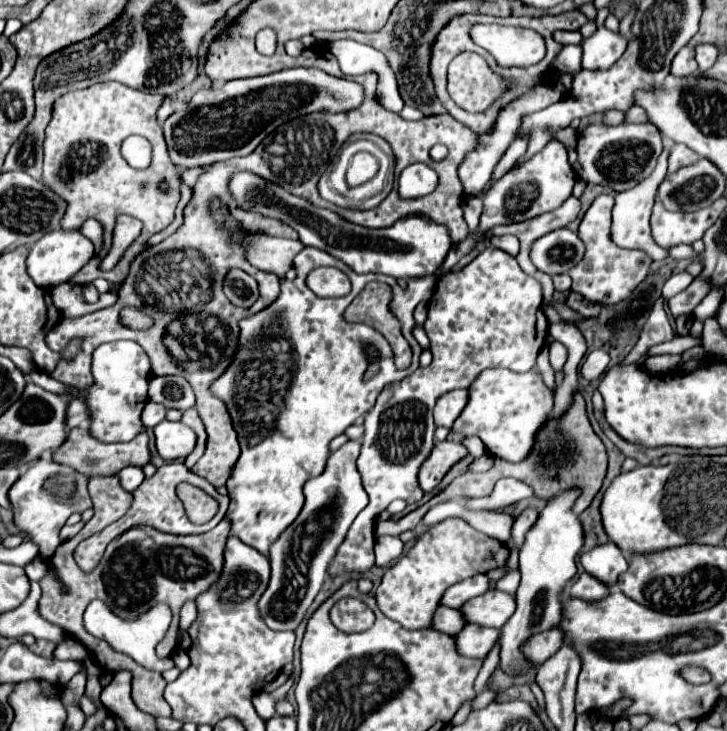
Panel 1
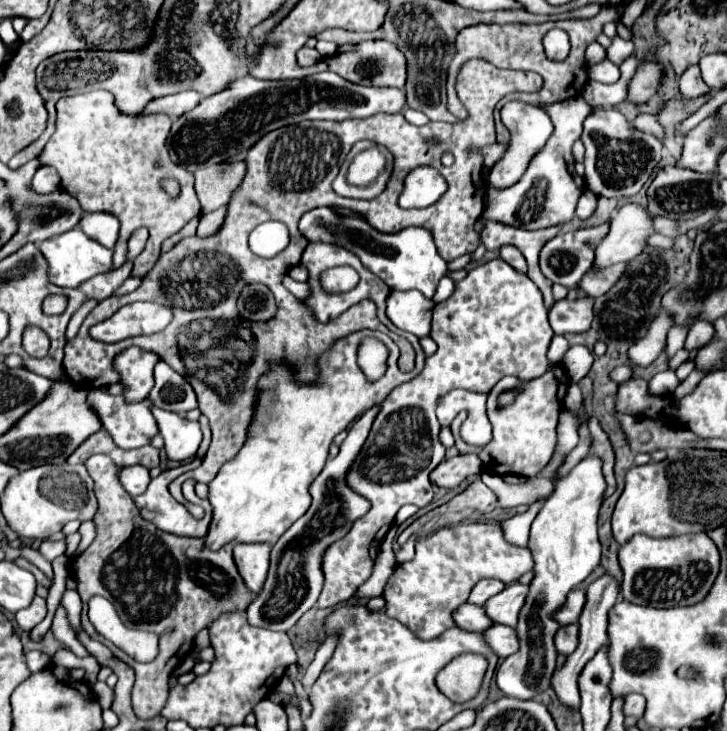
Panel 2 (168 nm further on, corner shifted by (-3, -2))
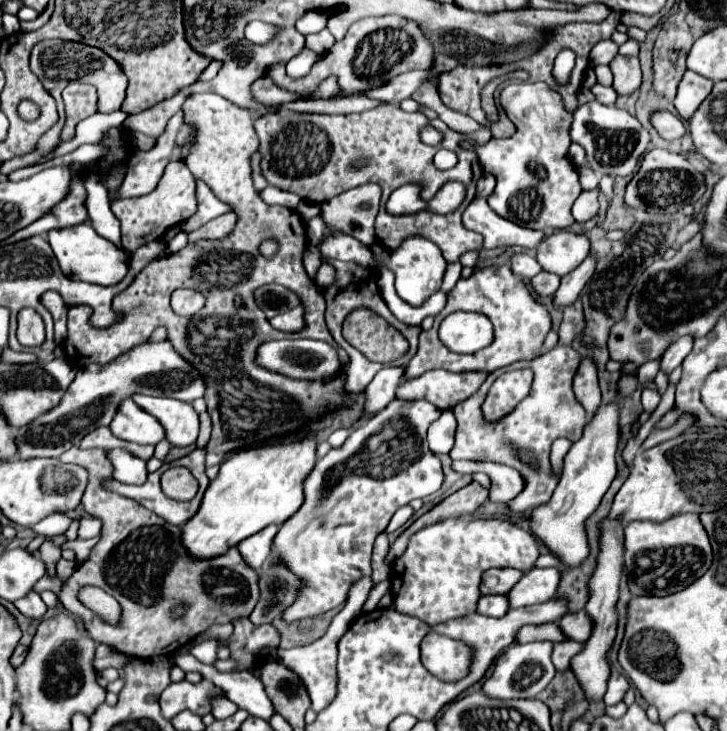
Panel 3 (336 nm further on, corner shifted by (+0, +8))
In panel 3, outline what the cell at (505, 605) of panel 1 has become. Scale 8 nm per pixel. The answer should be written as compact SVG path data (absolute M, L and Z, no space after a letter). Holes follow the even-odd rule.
M556 567L532 569L524 573L524 577L520 579L520 585L516 585L512 593L508 593L508 599L512 601L512 607L546 603L556 595L560 579L562 579L562 573Z

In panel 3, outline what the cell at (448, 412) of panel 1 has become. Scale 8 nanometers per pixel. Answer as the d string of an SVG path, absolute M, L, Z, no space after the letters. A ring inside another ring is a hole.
M430 369L420 377L406 379L396 391L396 397L404 401L424 399L444 411L476 393L486 377L488 375L484 371L452 373L446 369Z

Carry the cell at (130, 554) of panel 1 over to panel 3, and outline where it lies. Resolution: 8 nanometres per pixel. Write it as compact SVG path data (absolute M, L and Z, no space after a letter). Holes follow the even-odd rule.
M72 447L60 455L60 461L82 465L88 471L88 487L84 491L82 505L88 515L98 517L104 523L100 543L92 549L90 557L76 567L58 593L60 603L84 621L86 631L96 643L112 645L116 651L140 659L172 655L210 625L234 623L236 619L252 613L260 597L258 573L246 565L238 549L230 549L224 557L214 557L208 561L188 557L180 545L180 527L168 525L164 519L140 507L132 499L102 489L102 481L112 477L112 465L106 459L104 449ZM84 585L104 589L120 603L122 619L118 627L110 627L80 603L78 591ZM178 603L188 607L184 623L182 619L176 621L170 617L170 609Z

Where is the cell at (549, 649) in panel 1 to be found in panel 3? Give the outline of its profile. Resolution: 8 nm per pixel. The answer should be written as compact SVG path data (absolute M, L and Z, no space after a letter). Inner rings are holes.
M584 609L576 613L566 613L560 625L564 625L564 633L568 633L568 639L574 639L574 641L588 641L594 629L594 621Z

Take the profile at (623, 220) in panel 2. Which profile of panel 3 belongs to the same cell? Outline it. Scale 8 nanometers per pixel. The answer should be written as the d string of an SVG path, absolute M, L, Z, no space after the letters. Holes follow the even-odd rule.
M588 255L576 271L568 273L562 279L558 291L554 293L554 307L556 309L564 309L564 307L572 305L578 299L578 295L580 295L582 287L586 285L586 281L592 277L594 269L596 269L596 257Z

